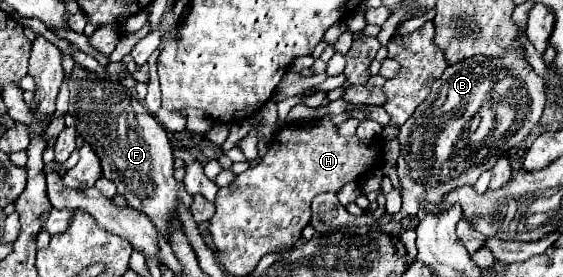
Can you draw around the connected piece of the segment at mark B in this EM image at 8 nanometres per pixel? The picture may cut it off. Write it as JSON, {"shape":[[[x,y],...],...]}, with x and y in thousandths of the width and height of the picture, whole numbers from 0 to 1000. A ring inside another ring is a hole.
{"shape":[[[901,191],[893,213],[837,206],[837,220],[798,235],[705,487],[712,516],[705,632],[716,718],[709,783],[734,769],[730,747],[741,740],[741,711],[780,726],[794,682],[844,668],[851,632],[869,617],[886,560],[897,560],[940,487],[964,386],[968,285],[957,278],[929,206],[915,206],[915,191]],[[854,394],[883,394],[883,458],[869,466],[865,487],[847,480],[858,437]]]}

